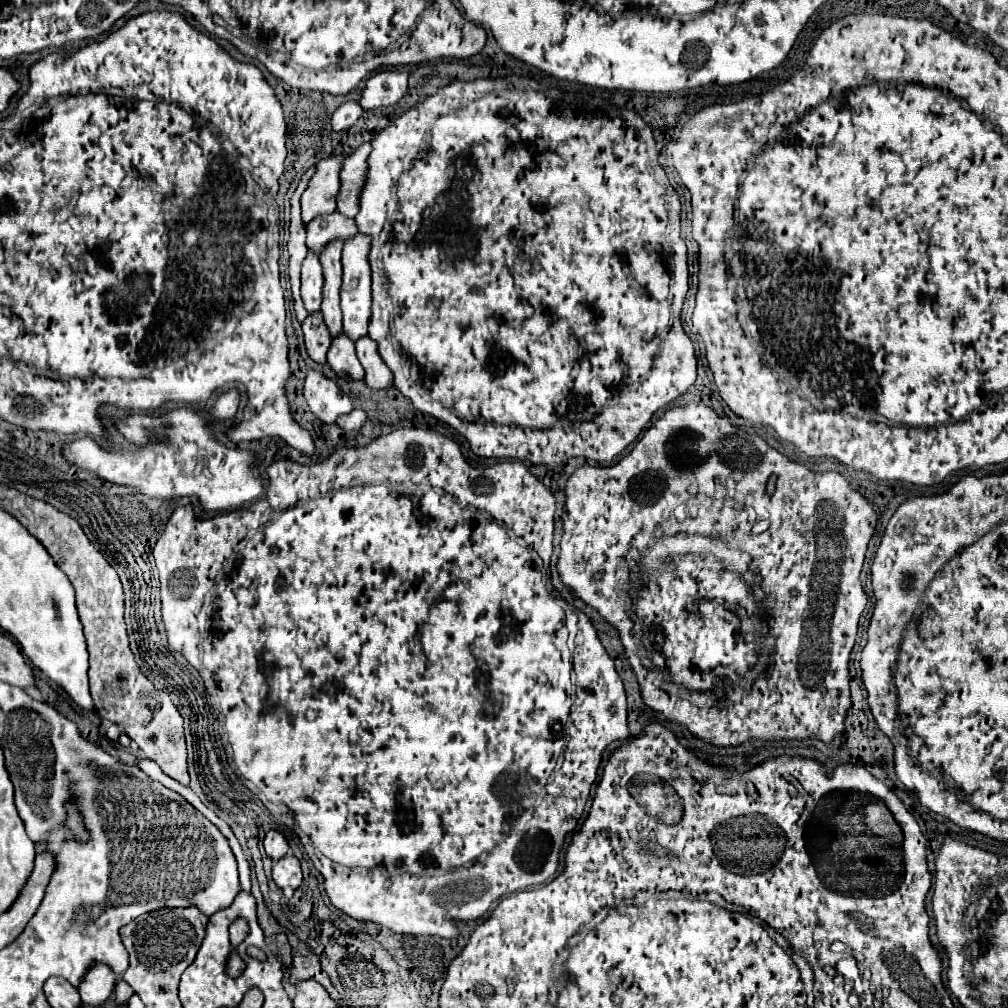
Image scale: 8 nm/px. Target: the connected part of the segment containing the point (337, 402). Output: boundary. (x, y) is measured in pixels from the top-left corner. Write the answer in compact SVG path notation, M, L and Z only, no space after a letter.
M309 369L303 385L303 395L311 413L323 423L335 423L337 417L351 413L353 403L349 397L341 395L341 389L335 379L323 377L319 371Z

